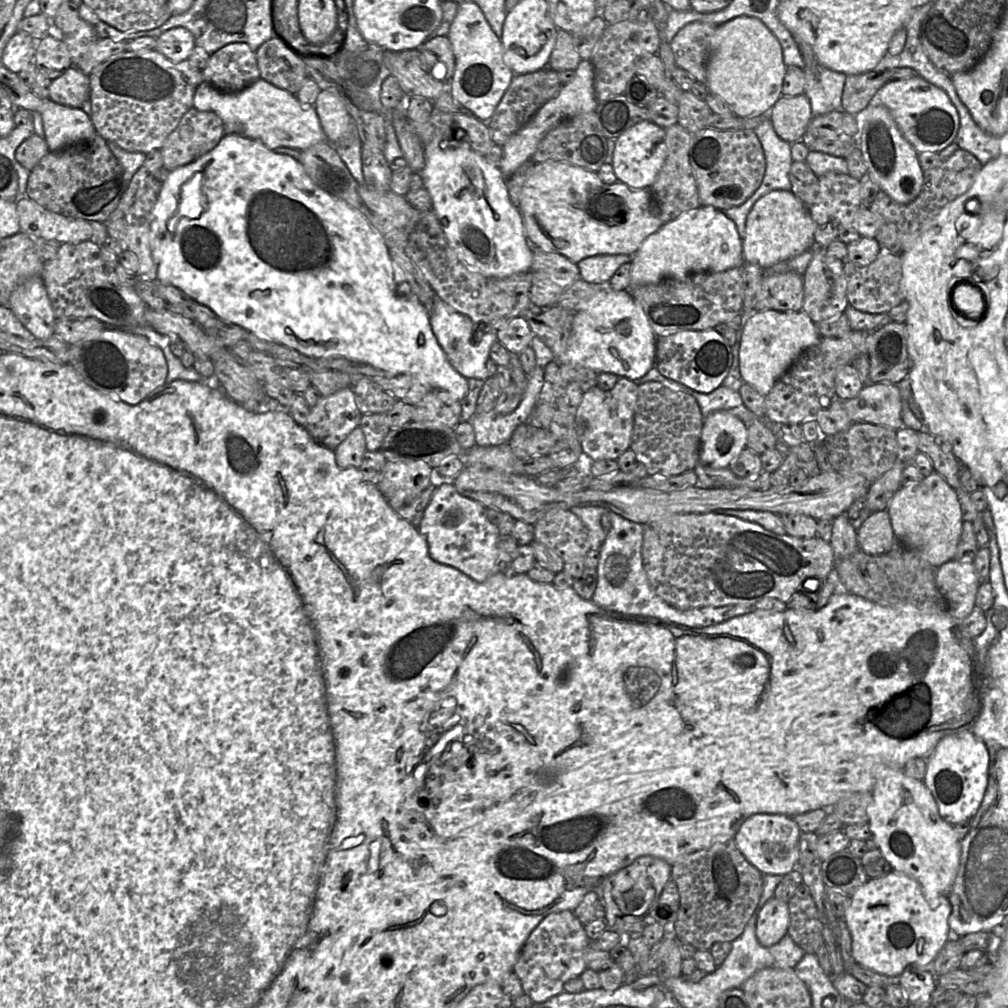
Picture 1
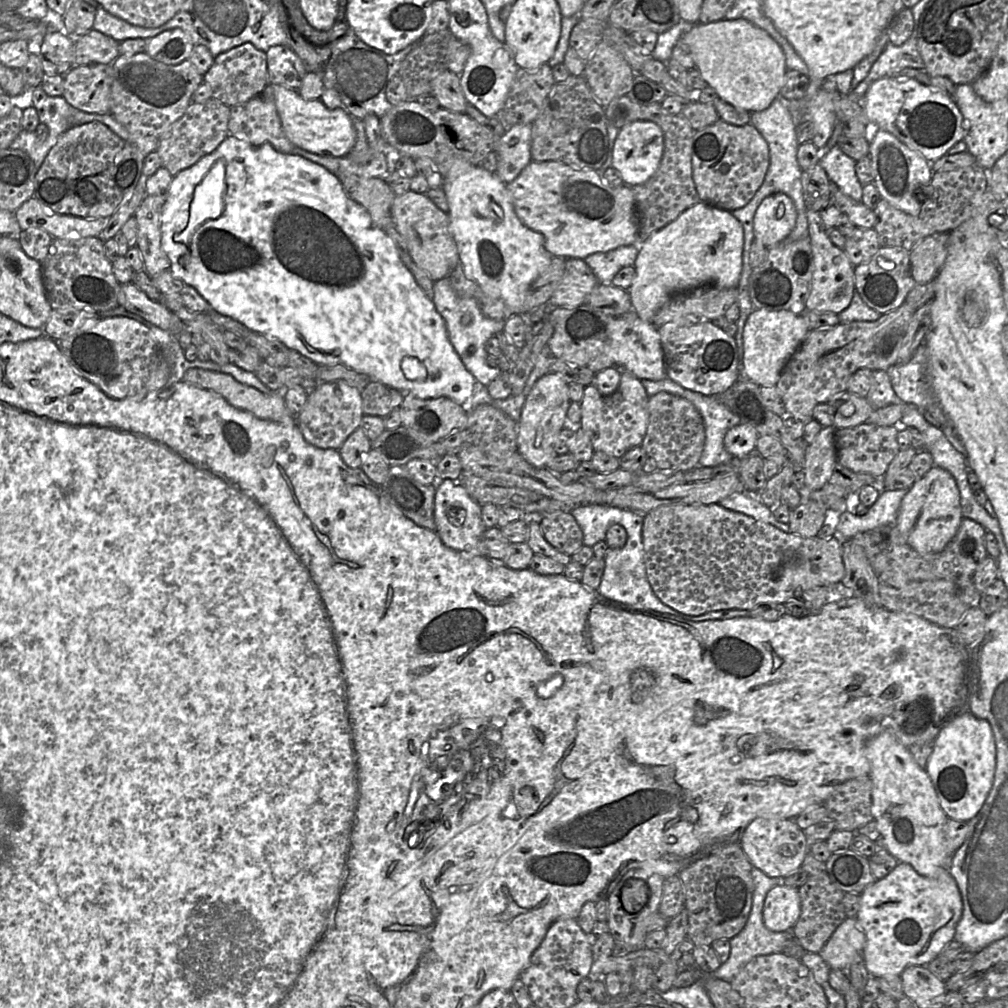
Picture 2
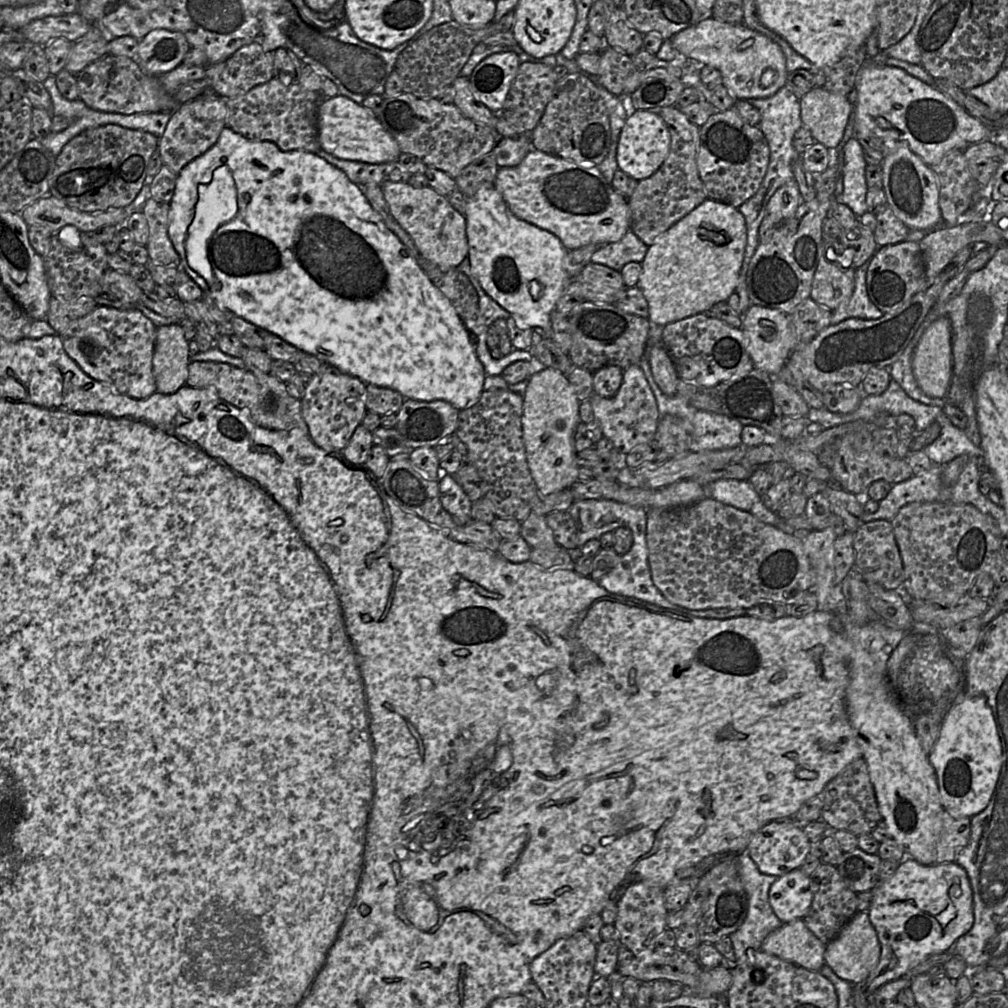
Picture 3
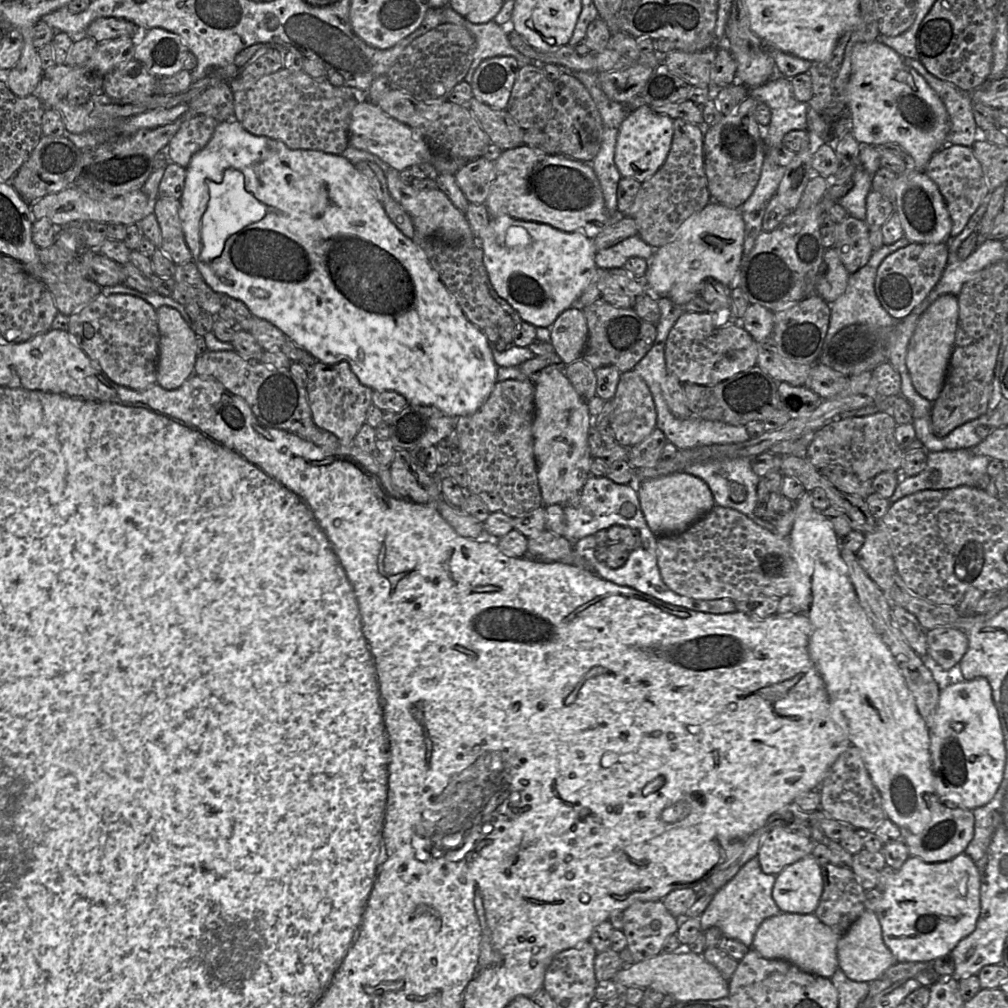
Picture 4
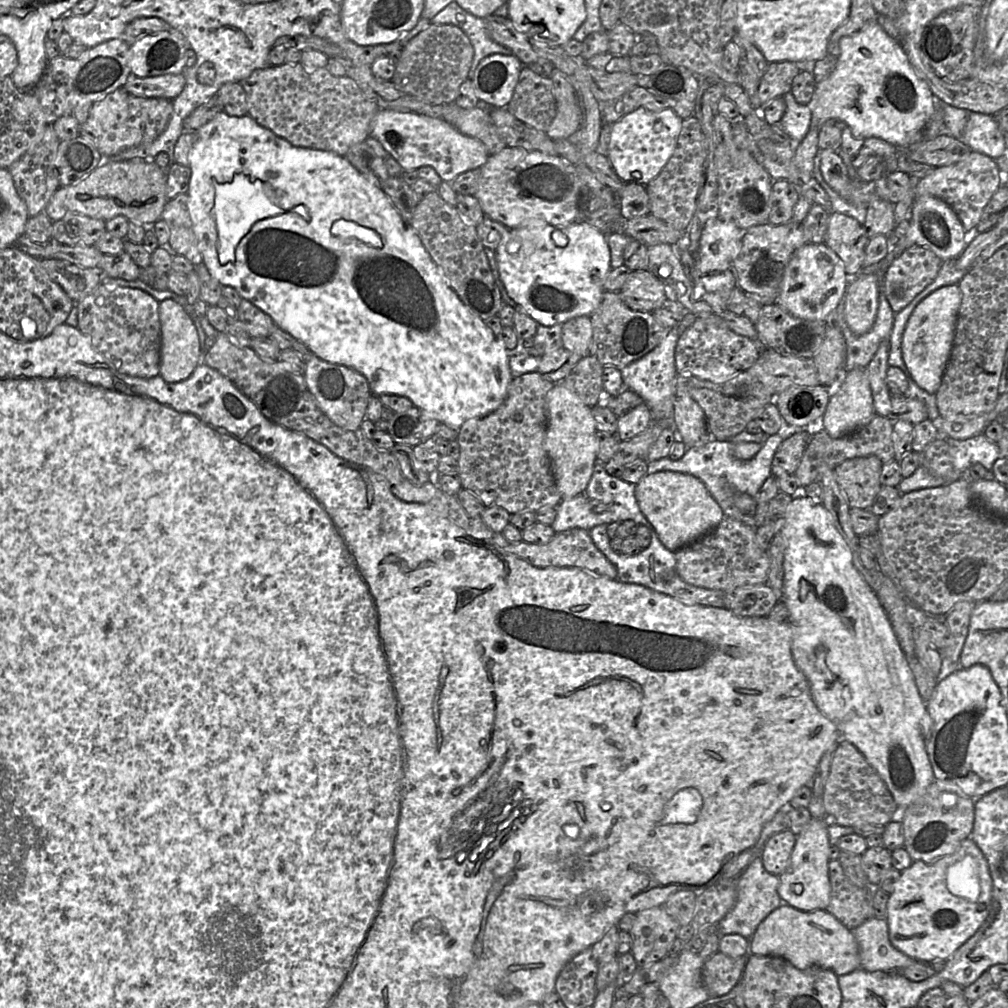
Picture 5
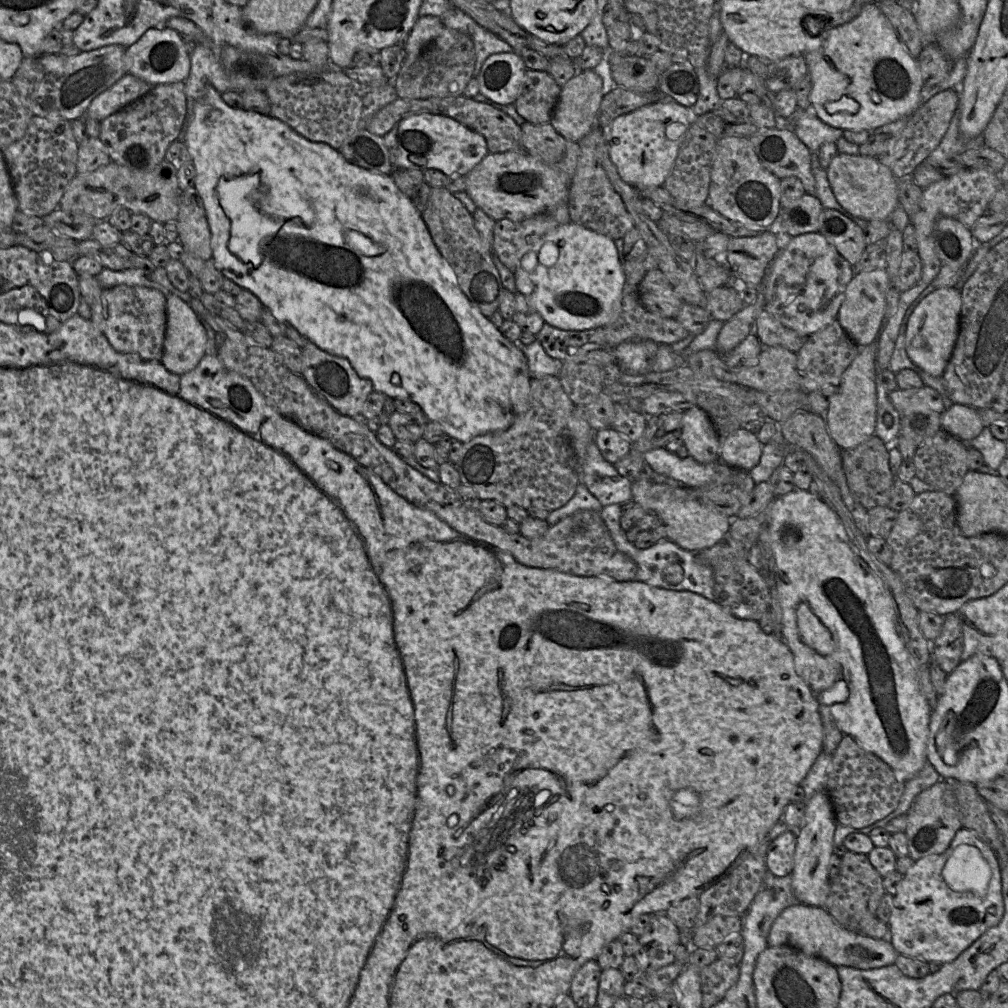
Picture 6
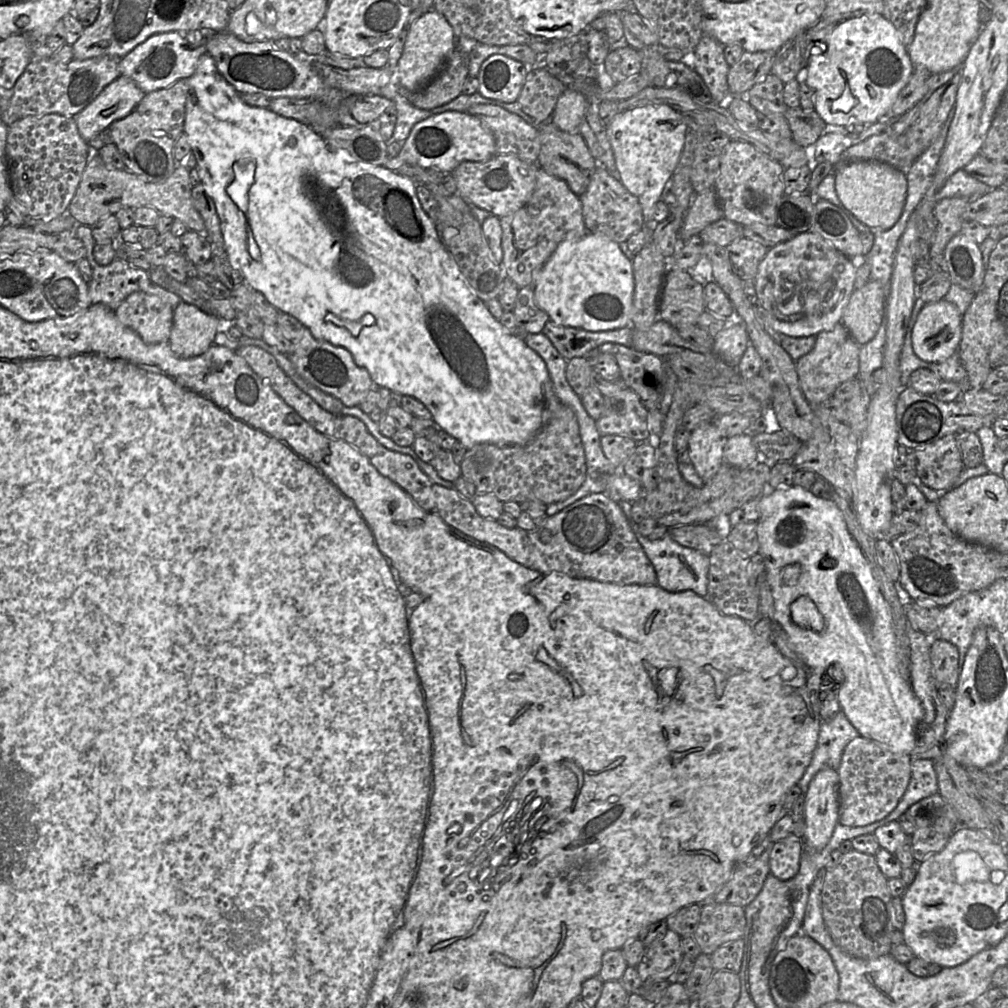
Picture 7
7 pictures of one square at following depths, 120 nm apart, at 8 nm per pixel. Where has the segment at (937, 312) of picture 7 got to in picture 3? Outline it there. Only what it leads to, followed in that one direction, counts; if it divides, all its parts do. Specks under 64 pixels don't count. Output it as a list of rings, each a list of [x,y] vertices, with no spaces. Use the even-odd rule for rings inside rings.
[[[948,317],[936,319],[925,330],[914,352],[912,369],[927,396],[946,398],[952,377],[952,330]]]

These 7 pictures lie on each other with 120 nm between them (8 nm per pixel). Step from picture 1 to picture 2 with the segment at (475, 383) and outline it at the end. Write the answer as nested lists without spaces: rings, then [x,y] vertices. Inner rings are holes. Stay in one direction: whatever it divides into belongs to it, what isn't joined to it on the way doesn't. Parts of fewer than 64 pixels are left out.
[[[459,264],[447,277],[434,281],[432,302],[444,322],[449,341],[464,366],[476,381],[486,386],[502,371],[498,367],[492,368],[487,364],[488,353],[485,350],[485,343],[491,336],[503,330],[506,320],[490,319],[482,313],[476,300],[483,296],[480,288],[478,283],[467,278],[462,265]]]

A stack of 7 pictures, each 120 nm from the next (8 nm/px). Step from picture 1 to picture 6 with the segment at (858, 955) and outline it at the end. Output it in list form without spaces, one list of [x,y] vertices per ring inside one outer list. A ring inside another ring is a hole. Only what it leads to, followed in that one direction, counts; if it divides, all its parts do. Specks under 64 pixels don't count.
[[[961,828],[944,852],[915,861],[903,875],[893,896],[893,909],[887,923],[890,942],[902,955],[928,963],[948,963],[956,959],[988,929],[996,926],[1001,921],[1003,913],[1004,902],[998,859],[974,831]]]

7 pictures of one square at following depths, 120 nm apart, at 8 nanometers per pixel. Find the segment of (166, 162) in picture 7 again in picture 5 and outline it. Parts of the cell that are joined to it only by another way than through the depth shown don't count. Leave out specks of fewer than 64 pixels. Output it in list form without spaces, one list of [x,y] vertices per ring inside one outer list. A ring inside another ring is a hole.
[[[120,87],[92,104],[87,121],[80,125],[79,136],[89,139],[106,159],[123,150],[154,141],[166,129],[172,112],[172,100],[140,98]]]

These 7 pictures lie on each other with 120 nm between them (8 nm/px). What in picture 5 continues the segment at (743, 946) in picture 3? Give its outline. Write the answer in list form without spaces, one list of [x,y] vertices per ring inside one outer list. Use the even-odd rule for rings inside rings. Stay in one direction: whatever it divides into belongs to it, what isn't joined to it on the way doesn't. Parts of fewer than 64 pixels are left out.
[[[757,857],[737,878],[737,900],[732,910],[717,923],[717,933],[721,936],[739,934],[751,939],[759,924],[776,908],[782,905],[778,894],[779,877],[767,872],[762,859]]]

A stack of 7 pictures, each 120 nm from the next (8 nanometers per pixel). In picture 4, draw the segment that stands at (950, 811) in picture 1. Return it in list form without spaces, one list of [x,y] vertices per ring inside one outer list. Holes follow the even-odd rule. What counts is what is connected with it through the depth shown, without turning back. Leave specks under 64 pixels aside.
[[[977,677],[948,685],[941,690],[933,726],[929,730],[935,793],[939,797],[956,793],[962,798],[962,804],[958,807],[969,810],[989,803],[1001,785],[1007,758],[1003,731],[989,681]]]

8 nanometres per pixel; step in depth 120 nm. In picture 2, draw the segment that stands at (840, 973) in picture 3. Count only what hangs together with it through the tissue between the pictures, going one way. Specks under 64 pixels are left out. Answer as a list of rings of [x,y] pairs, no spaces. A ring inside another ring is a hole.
[[[855,917],[846,918],[834,931],[819,952],[830,969],[841,970],[848,977],[848,969],[855,961],[862,961],[866,937]]]

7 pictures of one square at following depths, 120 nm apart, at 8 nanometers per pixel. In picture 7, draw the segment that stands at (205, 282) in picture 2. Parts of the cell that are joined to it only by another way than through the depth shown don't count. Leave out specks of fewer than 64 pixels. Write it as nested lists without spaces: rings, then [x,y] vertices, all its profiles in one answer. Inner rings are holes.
[[[207,53],[199,57],[195,72],[185,81],[187,84],[187,102],[184,135],[186,136],[190,145],[191,152],[195,155],[197,161],[196,168],[199,170],[202,184],[205,186],[207,193],[214,201],[216,211],[220,219],[225,250],[229,257],[230,263],[234,268],[243,274],[246,284],[248,284],[254,291],[262,293],[279,311],[291,314],[300,320],[303,325],[311,331],[314,337],[348,349],[352,353],[357,364],[361,365],[369,372],[374,383],[374,387],[384,387],[389,389],[391,392],[395,392],[403,396],[412,396],[421,401],[430,411],[432,419],[436,423],[437,427],[453,436],[459,443],[464,445],[465,448],[470,449],[473,446],[481,443],[523,444],[530,441],[550,418],[550,412],[556,411],[556,406],[559,402],[559,400],[557,400],[557,398],[552,394],[552,385],[546,365],[544,361],[534,351],[529,349],[523,341],[509,334],[499,323],[499,321],[495,320],[491,316],[486,304],[480,300],[469,287],[457,263],[441,242],[435,222],[423,210],[417,197],[416,182],[411,178],[407,178],[397,174],[396,172],[390,171],[383,166],[371,166],[349,157],[348,155],[333,148],[327,142],[325,137],[317,135],[305,124],[279,116],[271,112],[268,108],[253,107],[245,104],[241,100],[240,95],[236,92],[236,90],[218,72],[214,59]]]

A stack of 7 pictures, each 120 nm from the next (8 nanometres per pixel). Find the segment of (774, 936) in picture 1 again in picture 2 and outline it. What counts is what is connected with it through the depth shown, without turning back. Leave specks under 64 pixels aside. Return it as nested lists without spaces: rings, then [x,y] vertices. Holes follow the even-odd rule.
[[[782,882],[774,886],[766,895],[763,905],[763,923],[772,932],[790,931],[801,913],[801,901],[798,888],[784,885]]]

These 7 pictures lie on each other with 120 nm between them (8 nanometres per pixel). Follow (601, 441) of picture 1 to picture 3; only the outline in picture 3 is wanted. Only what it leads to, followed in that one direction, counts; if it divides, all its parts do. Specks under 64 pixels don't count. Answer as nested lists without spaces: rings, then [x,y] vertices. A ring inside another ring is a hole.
[[[639,365],[623,369],[622,383],[612,397],[601,397],[593,393],[590,403],[604,437],[610,439],[622,454],[628,454],[635,446],[647,443],[654,438],[659,420],[659,411],[653,392]]]

